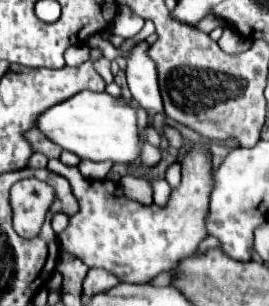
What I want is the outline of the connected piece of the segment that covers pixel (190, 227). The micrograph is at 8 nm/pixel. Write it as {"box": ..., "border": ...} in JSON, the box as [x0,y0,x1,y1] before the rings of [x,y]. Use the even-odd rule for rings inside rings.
{"box":[47,148,213,282],"border":[[[191,148],[183,162],[181,162],[181,184],[175,188],[167,200],[165,206],[143,206],[133,200],[127,200],[121,194],[113,194],[113,182],[111,180],[87,180],[81,176],[77,166],[67,166],[61,160],[49,160],[47,168],[55,174],[65,176],[73,192],[79,200],[81,210],[69,218],[69,228],[59,234],[61,248],[79,260],[83,260],[87,266],[97,266],[113,272],[121,278],[121,282],[149,282],[159,272],[175,268],[175,264],[183,258],[189,258],[197,252],[199,244],[207,238],[205,232],[205,216],[209,216],[209,192],[213,190],[213,164],[211,164],[211,152],[205,148]]]}

